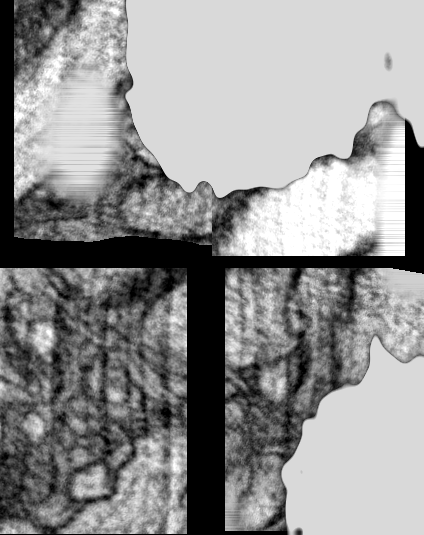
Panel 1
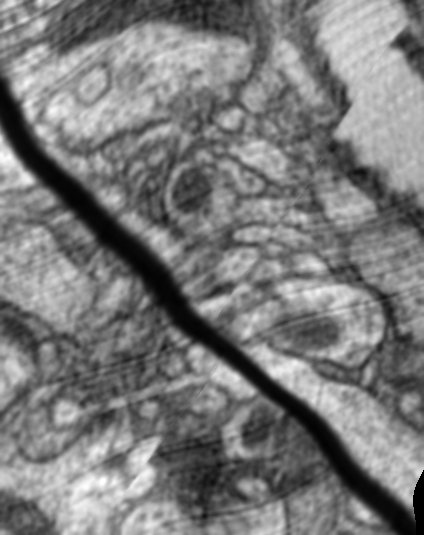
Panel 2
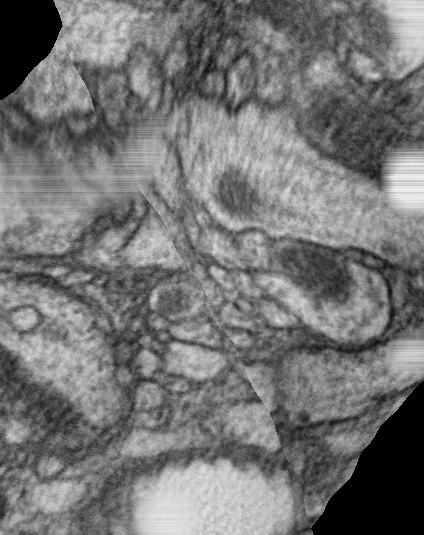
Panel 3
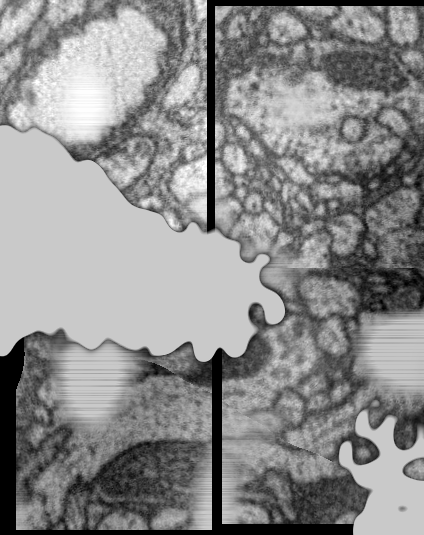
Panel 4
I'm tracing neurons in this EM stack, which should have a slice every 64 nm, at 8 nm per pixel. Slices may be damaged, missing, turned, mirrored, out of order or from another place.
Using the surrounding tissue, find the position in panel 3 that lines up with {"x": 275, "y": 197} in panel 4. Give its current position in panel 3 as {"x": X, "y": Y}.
{"x": 133, "y": 311}

